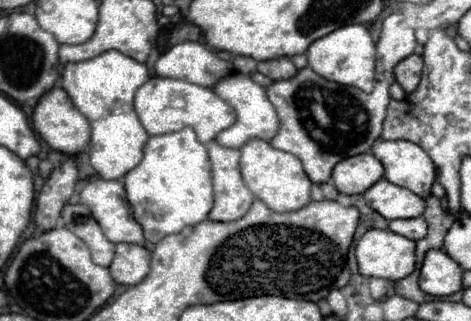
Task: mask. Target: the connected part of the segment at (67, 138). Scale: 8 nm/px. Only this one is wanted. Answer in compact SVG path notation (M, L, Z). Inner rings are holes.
M60 86L52 88L52 92L46 92L40 98L40 102L36 104L34 114L32 114L32 124L46 144L50 144L54 150L58 150L66 156L76 156L76 154L84 152L84 148L90 144L92 128L90 128L86 116L78 112L78 108L72 104L70 96Z

